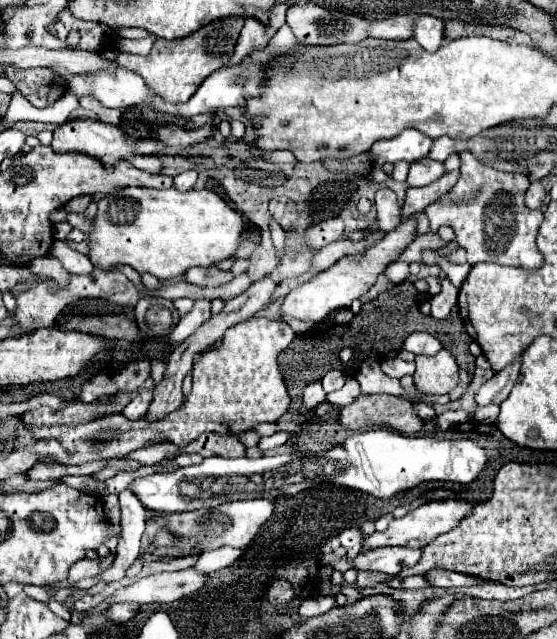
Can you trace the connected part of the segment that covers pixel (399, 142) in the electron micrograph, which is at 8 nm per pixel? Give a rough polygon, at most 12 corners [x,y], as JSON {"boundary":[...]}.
{"boundary":[[415,129],[371,147],[375,165],[425,159],[433,141]]}

